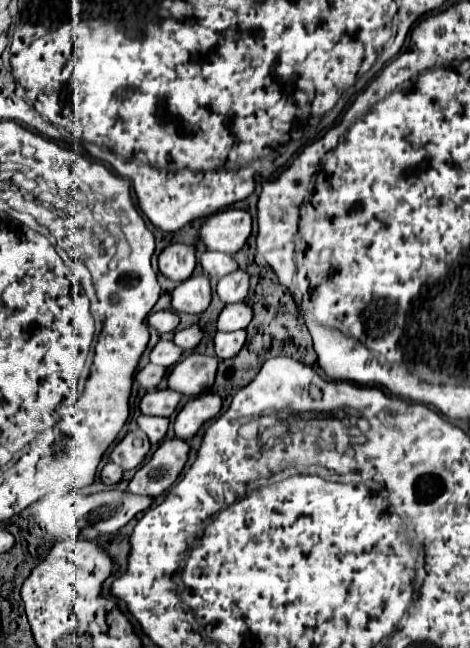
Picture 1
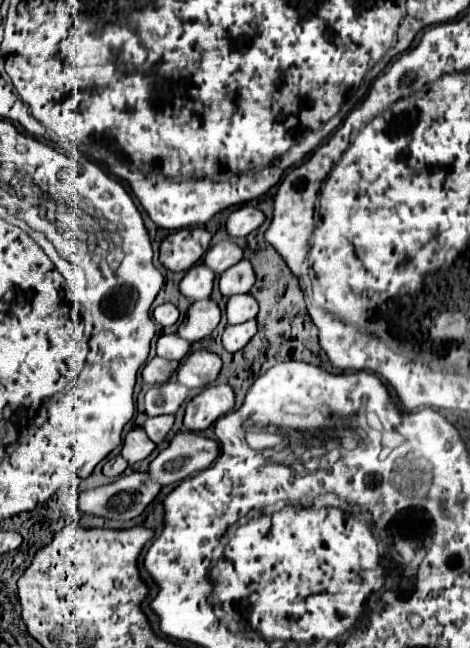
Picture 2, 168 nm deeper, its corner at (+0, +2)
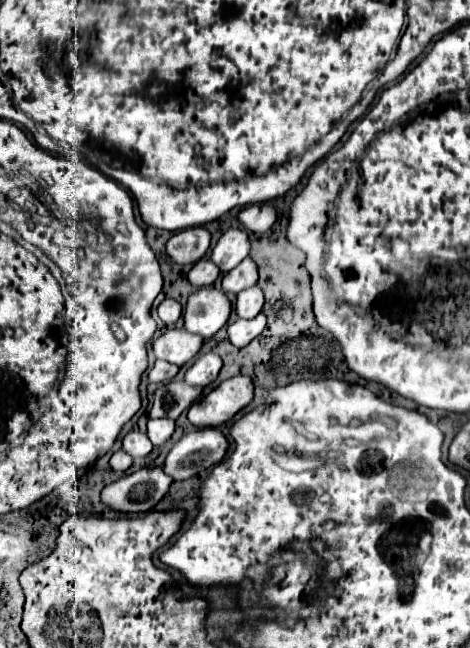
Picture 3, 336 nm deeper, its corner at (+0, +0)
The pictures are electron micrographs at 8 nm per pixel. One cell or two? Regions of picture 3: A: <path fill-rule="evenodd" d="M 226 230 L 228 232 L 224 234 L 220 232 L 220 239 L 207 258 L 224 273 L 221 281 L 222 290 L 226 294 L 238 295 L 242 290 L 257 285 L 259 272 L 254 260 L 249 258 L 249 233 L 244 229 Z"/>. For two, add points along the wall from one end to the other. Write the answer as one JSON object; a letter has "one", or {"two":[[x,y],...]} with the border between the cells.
{"A":{"two":[[248,257],[236,267],[224,274]]}}

